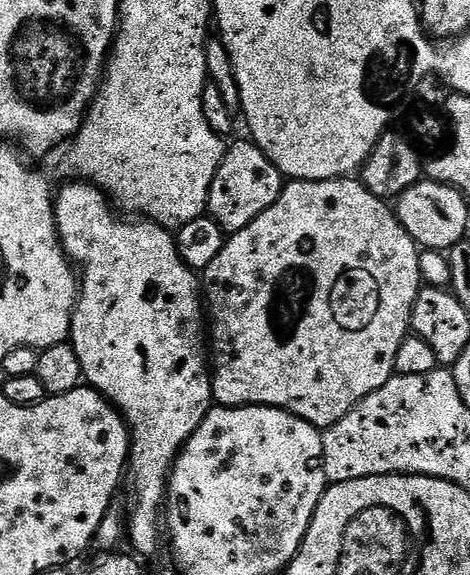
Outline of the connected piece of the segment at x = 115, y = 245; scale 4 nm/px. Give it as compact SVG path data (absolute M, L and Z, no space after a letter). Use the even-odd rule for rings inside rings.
M73 180L73 183L71 183L70 186L65 186L62 188L62 190L58 189L56 191L53 214L55 215L55 217L57 217L57 235L61 238L61 247L63 247L66 254L69 255L70 263L76 264L78 267L80 267L79 265L85 266L85 271L80 271L79 274L79 293L77 295L77 307L73 309L73 325L71 327L71 344L75 348L75 356L79 356L79 364L81 365L82 379L84 379L84 381L88 383L88 385L92 386L94 390L99 391L100 394L102 394L103 397L105 397L105 399L109 401L109 403L112 406L115 407L117 413L120 414L122 418L124 418L126 424L128 424L129 426L129 432L131 435L131 445L129 447L129 461L127 463L127 474L128 477L133 477L133 494L135 497L137 497L137 499L135 499L133 502L133 510L131 506L131 509L128 511L127 514L127 538L130 543L133 541L134 548L132 547L132 549L136 551L138 555L153 554L157 550L157 545L159 545L160 542L163 542L162 527L160 530L160 528L157 527L157 525L159 525L160 522L162 525L163 522L163 507L166 505L167 502L169 471L173 469L173 463L176 462L177 458L181 454L181 449L189 443L189 441L191 440L191 436L199 428L199 424L203 424L203 420L207 416L207 412L214 405L211 366L210 363L207 361L207 334L206 331L205 334L203 331L201 331L201 318L203 322L203 286L202 283L199 281L198 275L194 273L194 271L190 270L189 267L185 265L183 259L179 256L179 252L177 251L177 239L172 233L170 233L170 231L166 230L164 226L160 226L160 224L157 222L150 222L148 220L133 220L133 223L129 223L124 222L124 220L121 218L116 218L116 216L121 216L118 216L115 213L114 207L111 205L107 195L105 195L105 193L103 193L102 190L98 190L96 186L84 180Z

